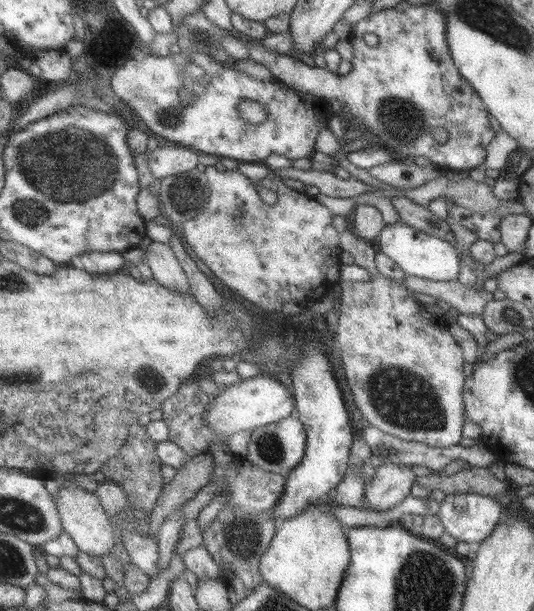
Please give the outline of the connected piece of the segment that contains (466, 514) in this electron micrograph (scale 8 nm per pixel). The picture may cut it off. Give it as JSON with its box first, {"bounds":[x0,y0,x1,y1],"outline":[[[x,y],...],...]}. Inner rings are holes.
{"bounds":[438,493,508,542],"outline":[[[474,493],[446,494],[438,516],[444,531],[458,542],[482,542],[503,520],[508,507],[491,496]]]}

